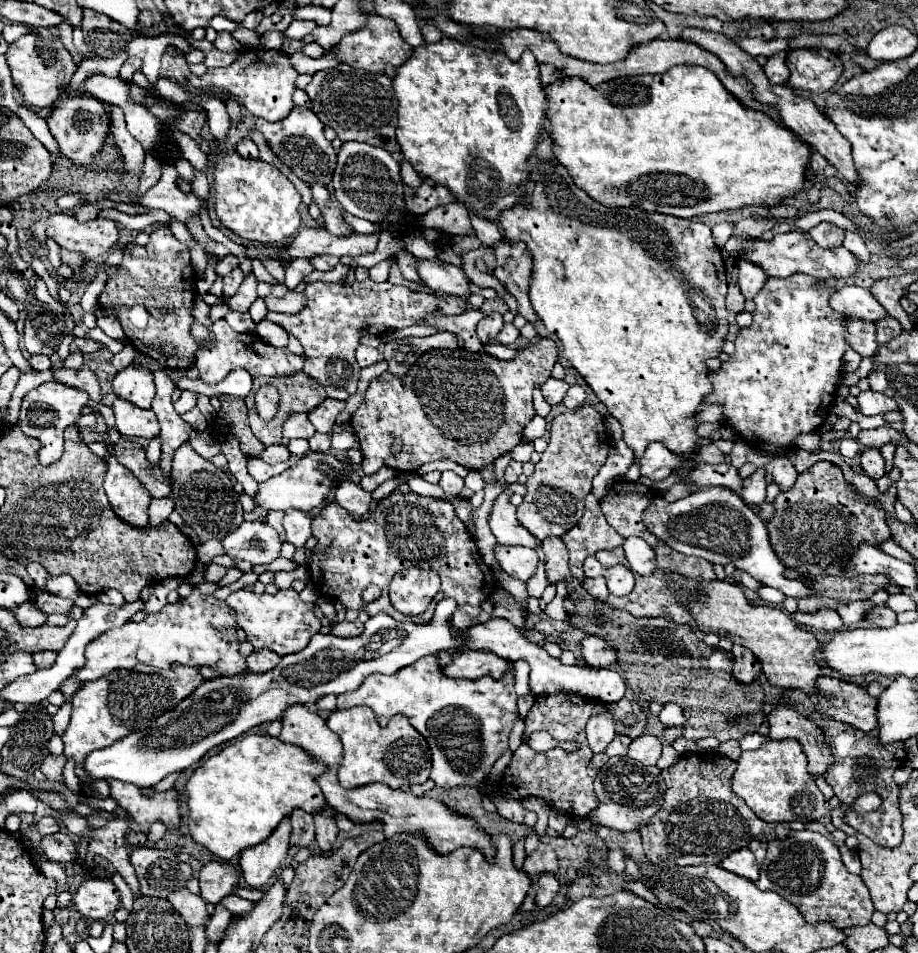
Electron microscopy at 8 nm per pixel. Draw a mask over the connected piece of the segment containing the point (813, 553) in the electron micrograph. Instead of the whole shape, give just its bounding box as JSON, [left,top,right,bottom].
[766,463,890,613]

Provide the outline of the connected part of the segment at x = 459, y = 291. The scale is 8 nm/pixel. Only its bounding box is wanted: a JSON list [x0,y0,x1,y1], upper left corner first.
[418,259,472,297]

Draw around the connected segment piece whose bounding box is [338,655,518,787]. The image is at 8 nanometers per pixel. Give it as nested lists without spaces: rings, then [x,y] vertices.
[[[427,655],[408,667],[398,669],[392,675],[372,675],[368,677],[360,689],[338,695],[338,709],[348,709],[356,705],[366,705],[376,713],[376,721],[384,727],[396,713],[402,713],[410,719],[410,725],[418,729],[432,751],[432,773],[430,779],[438,787],[480,787],[490,779],[490,769],[494,761],[508,751],[508,733],[518,717],[516,711],[516,693],[514,693],[514,671],[508,669],[500,681],[492,677],[480,677],[474,681],[468,679],[448,679],[436,664],[437,655]]]

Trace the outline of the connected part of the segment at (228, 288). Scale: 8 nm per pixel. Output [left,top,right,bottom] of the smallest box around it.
[222,267,244,297]

